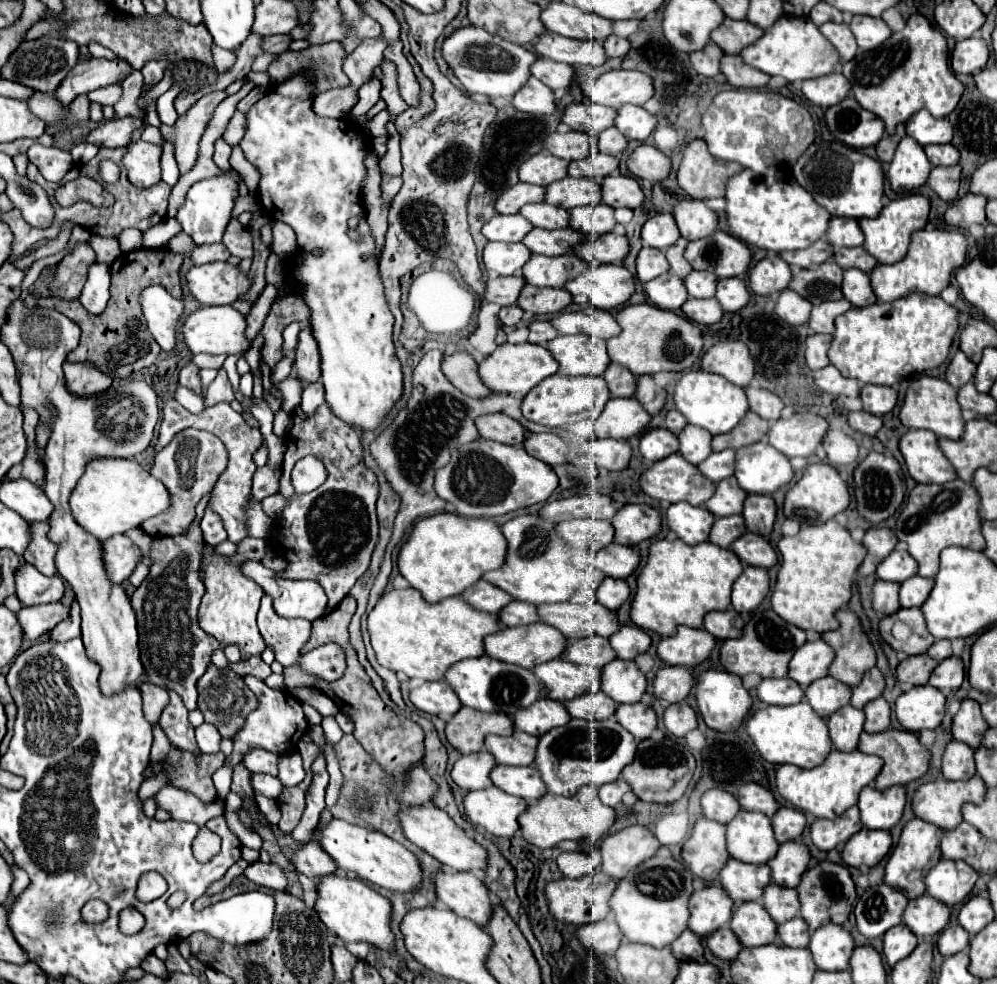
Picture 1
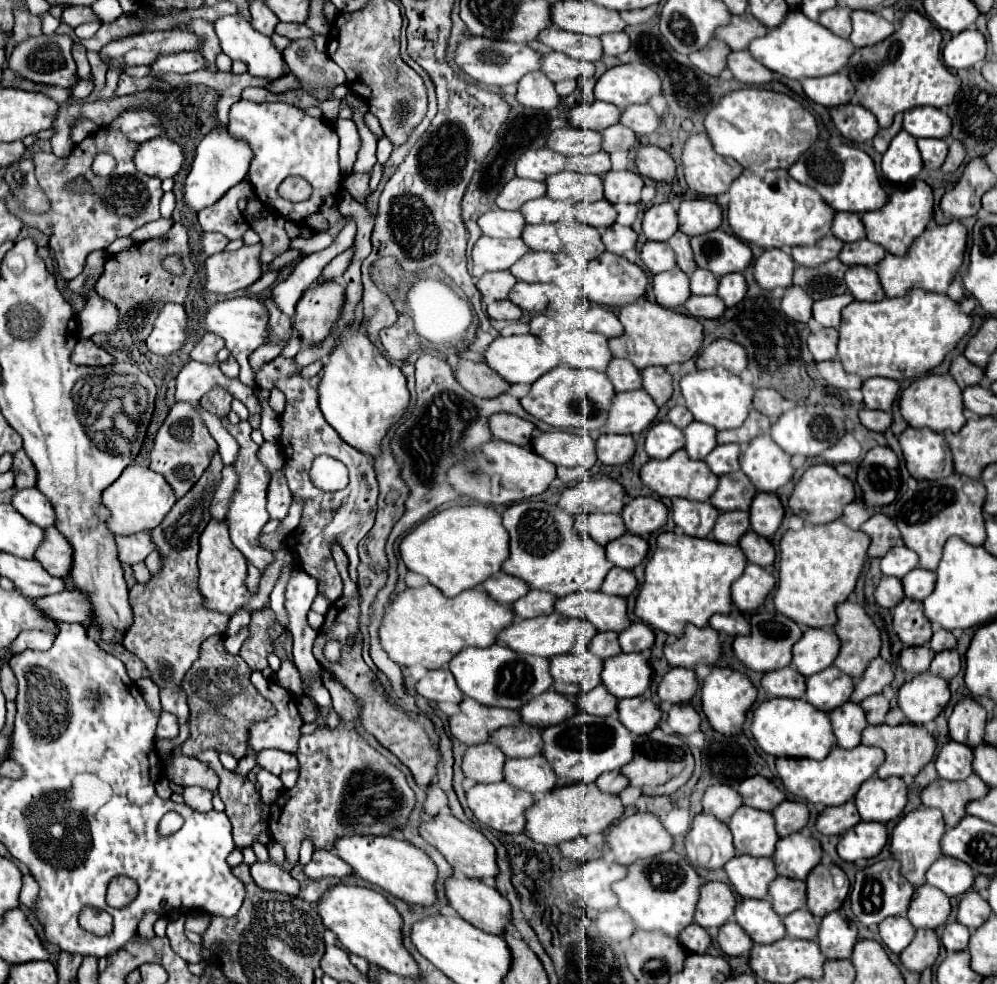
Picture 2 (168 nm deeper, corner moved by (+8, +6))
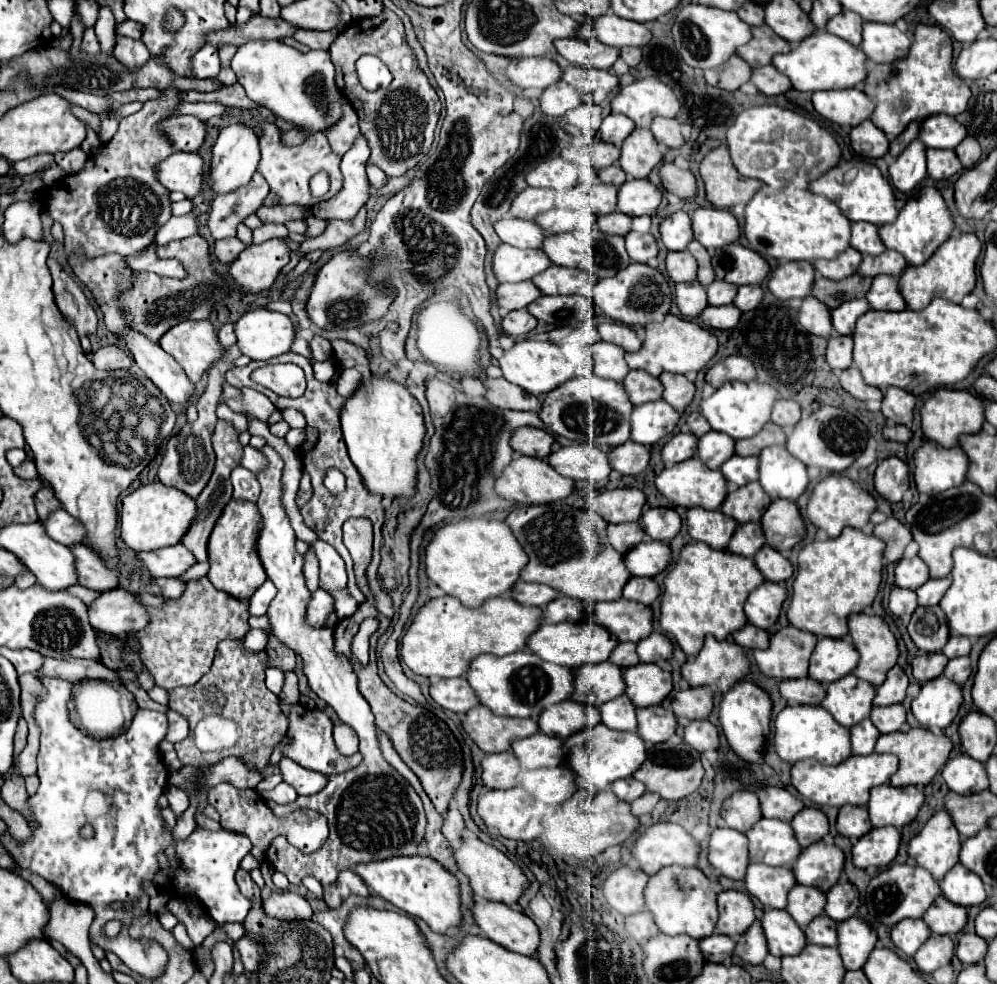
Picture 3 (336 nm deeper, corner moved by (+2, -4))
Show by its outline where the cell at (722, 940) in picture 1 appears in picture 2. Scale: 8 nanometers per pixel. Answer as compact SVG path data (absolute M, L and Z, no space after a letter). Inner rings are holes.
M729 921L719 929L717 941L719 941L719 947L723 949L723 953L731 955L731 957L747 955L753 949L753 939L735 921Z

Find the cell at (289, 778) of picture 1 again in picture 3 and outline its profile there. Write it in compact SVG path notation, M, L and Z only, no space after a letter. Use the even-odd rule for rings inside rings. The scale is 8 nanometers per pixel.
M279 783L271 793L269 793L269 799L273 799L275 803L291 803L291 801L295 801L299 795L297 795L297 791L291 787L291 785L287 785L287 783Z

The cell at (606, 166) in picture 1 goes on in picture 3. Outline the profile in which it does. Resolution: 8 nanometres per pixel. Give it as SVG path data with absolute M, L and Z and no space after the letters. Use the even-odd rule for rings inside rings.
M609 165L609 167L601 169L601 171L597 171L597 175L599 175L601 183L611 183L615 187L625 183L625 171L619 165Z

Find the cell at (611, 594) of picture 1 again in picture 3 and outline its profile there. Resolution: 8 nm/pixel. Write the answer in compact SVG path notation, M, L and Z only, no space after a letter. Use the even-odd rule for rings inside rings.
M631 577L623 587L623 597L643 605L651 605L659 597L659 585L649 577Z

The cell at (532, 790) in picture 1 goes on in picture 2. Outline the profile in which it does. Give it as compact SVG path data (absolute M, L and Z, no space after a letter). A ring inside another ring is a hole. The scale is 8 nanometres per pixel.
M543 755L529 759L507 759L505 779L529 793L545 793L557 785L557 775Z

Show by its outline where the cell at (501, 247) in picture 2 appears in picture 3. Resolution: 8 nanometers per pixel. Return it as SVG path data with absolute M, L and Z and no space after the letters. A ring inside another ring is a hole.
M501 243L493 253L491 267L499 283L531 281L533 275L545 271L551 265L549 257L541 249L517 249Z

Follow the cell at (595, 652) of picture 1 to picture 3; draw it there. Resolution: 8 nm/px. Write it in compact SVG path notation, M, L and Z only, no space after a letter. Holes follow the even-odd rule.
M619 643L619 645L613 649L609 661L611 661L613 665L621 667L621 669L631 667L631 665L637 665L637 663L639 663L639 657L637 657L637 653L635 653L635 643Z

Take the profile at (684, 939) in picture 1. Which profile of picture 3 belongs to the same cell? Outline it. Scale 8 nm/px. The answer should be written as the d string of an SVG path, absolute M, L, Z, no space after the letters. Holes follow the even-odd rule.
M709 935L699 941L699 947L701 947L701 953L705 955L705 961L725 963L733 955L735 943L725 935Z

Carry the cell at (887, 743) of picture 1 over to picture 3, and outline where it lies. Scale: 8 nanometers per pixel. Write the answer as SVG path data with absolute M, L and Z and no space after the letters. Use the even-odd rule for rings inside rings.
M909 729L907 733L887 733L881 735L877 739L875 751L877 753L893 753L899 759L899 769L897 773L891 775L889 783L893 787L905 787L905 785L917 785L917 787L925 787L931 783L931 779L935 777L935 773L945 765L949 753L951 753L951 741L945 735L933 735L927 729Z

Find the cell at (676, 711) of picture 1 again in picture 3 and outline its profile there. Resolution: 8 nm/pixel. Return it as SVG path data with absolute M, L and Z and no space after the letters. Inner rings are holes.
M707 719L705 721L691 721L685 727L685 743L689 743L699 753L707 751L707 749L717 749L717 745L719 745L717 727L711 725Z

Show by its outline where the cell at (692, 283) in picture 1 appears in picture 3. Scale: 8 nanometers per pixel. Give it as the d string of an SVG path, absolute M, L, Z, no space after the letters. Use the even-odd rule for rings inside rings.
M715 279L711 285L705 287L705 291L707 291L707 303L709 305L729 305L735 299L737 287L731 283Z

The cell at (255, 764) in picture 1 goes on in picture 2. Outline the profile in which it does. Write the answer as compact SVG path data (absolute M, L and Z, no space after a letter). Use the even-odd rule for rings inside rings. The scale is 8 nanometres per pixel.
M263 749L257 753L259 755L259 765L273 775L281 775L285 771L299 771L299 761L291 753L283 753L277 749Z

